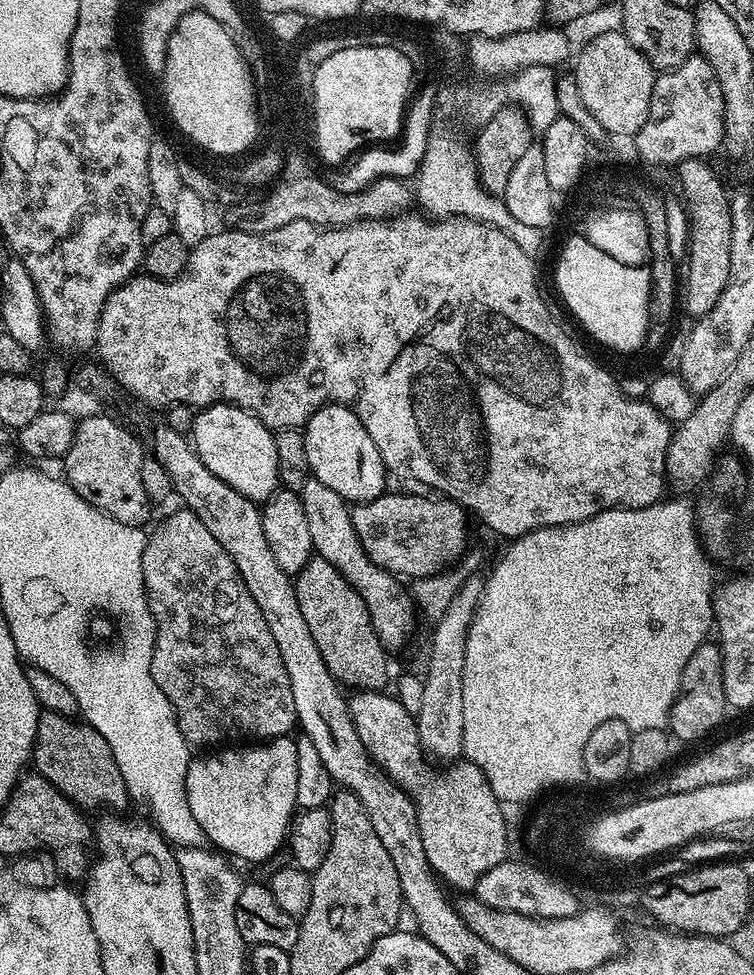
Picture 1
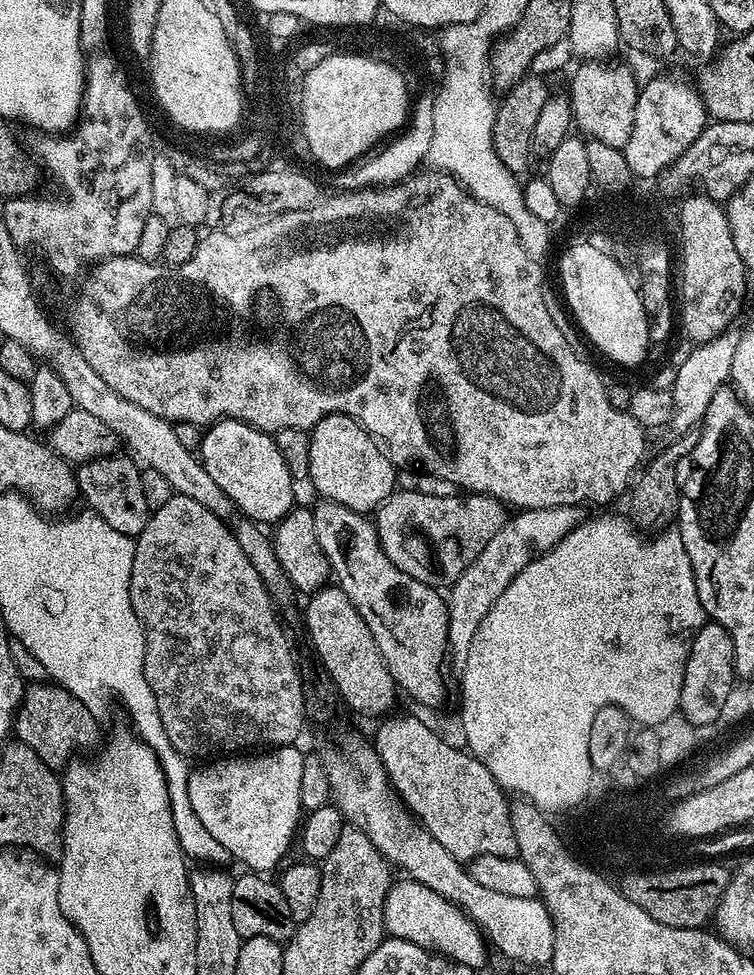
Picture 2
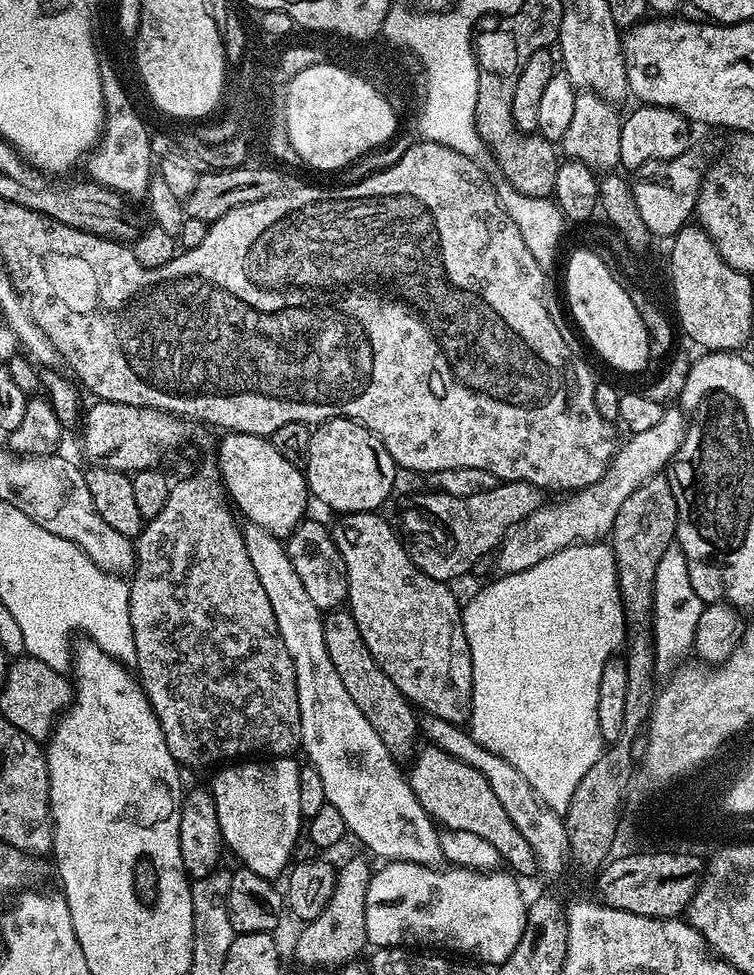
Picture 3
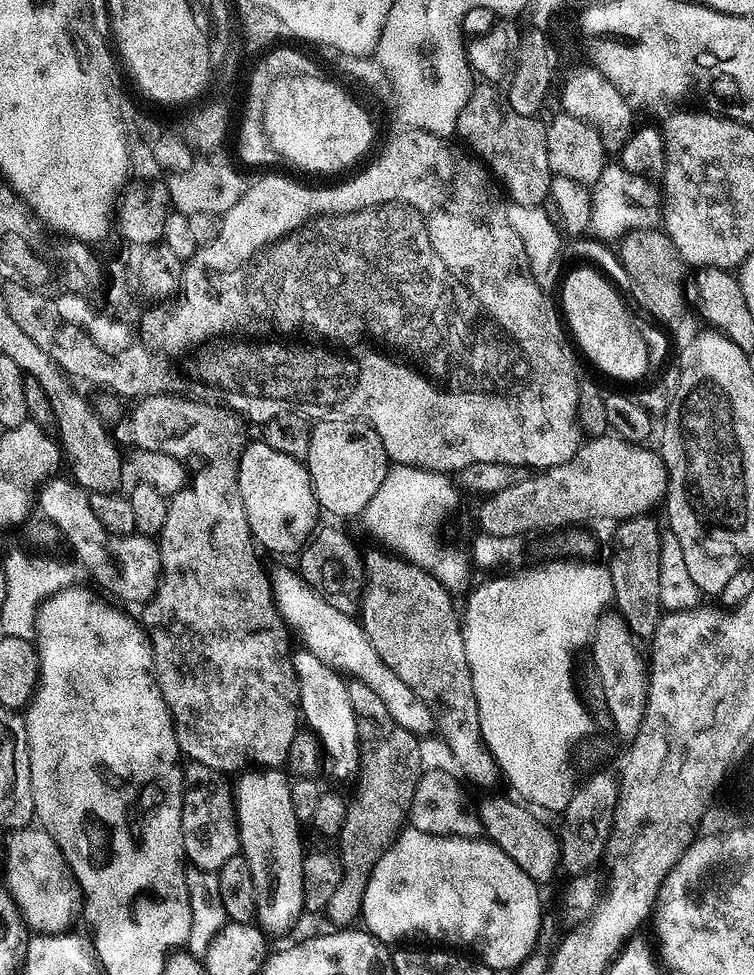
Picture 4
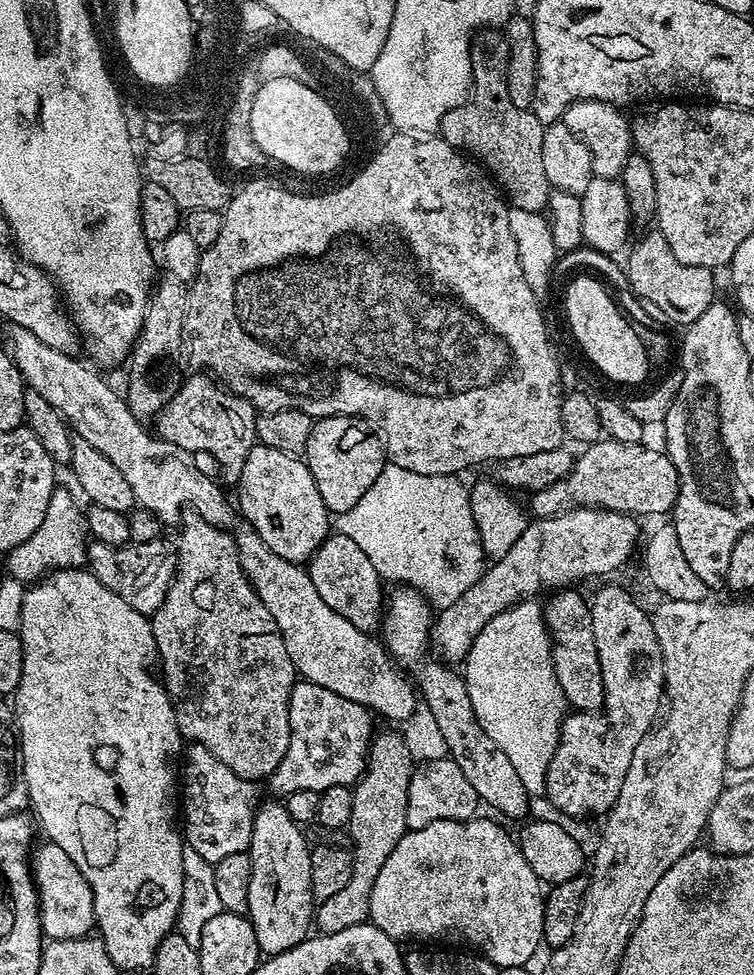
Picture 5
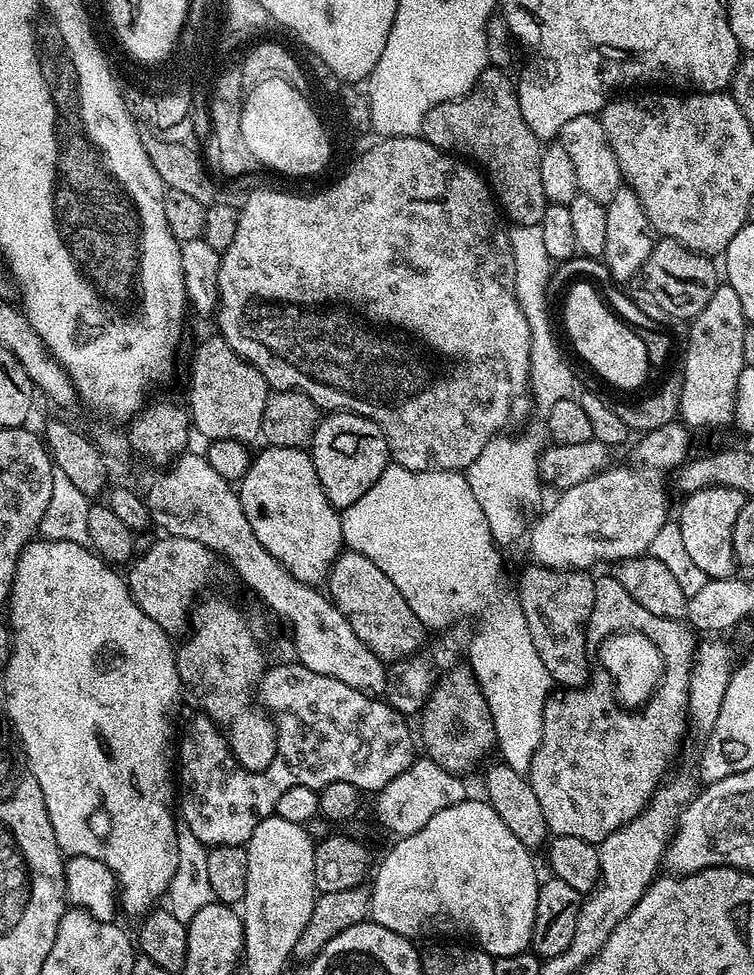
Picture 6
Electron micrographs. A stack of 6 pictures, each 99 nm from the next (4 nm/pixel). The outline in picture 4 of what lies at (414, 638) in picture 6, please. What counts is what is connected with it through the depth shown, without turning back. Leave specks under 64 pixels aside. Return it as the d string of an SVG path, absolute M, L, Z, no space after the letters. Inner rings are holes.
M317 527L312 539L299 553L298 571L301 578L322 597L327 604L334 606L342 614L355 617L362 608L364 594L364 561L360 550L352 545L352 540L340 528Z

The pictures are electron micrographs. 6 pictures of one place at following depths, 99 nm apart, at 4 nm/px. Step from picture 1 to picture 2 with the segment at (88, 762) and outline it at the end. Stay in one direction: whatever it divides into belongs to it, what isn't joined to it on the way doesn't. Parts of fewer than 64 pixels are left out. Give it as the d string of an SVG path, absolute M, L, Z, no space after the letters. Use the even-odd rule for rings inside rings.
M32 682L25 687L24 696L20 699L20 709L16 711L14 736L19 743L30 746L30 750L34 750L38 758L42 758L47 768L60 770L69 763L70 757L76 754L71 752L76 752L79 748L92 748L96 743L101 743L100 724L96 720L99 720L97 713L90 711L83 702L74 698L74 694L70 694L60 685L51 682Z

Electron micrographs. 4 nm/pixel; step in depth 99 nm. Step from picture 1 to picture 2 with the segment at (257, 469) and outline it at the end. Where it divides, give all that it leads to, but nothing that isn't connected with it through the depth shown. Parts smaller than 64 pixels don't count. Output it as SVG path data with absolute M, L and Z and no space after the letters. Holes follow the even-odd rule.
M218 420L201 435L198 459L204 465L206 474L210 474L210 478L214 478L222 490L226 490L233 504L249 520L261 526L274 526L294 507L295 500L292 499L296 492L292 489L294 481L290 470L286 470L286 462L282 462L282 454L278 454L275 439L261 428L251 428L240 420Z

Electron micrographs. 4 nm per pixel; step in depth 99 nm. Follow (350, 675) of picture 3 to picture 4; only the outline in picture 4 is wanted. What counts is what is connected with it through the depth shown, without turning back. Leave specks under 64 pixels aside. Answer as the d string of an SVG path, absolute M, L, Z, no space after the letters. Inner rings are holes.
M349 679L347 686L366 763L358 776L360 793L356 801L351 801L344 826L350 828L350 848L374 850L376 857L382 858L405 827L408 811L412 809L414 790L418 790L418 782L424 777L426 765L424 752L420 749L422 740L415 732L394 722L382 698L378 698L370 686L354 679Z

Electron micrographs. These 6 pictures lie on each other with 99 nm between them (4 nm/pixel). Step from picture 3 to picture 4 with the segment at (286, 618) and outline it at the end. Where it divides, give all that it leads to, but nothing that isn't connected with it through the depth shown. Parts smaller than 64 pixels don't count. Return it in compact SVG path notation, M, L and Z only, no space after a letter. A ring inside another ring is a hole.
M303 650L292 653L292 665L296 671L296 681L300 687L300 711L320 731L319 739L328 743L328 764L338 779L355 777L362 768L362 749L356 725L356 715L350 706L348 686L341 673L333 671L326 662L314 658L314 654Z

